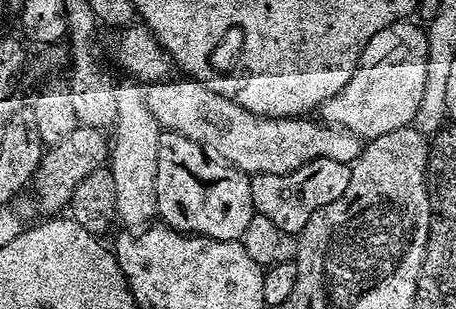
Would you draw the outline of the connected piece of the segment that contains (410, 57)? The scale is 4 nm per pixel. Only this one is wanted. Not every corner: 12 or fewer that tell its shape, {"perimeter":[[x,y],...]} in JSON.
{"perimeter":[[426,28],[379,29],[319,109],[368,141],[410,126],[427,82]]}

